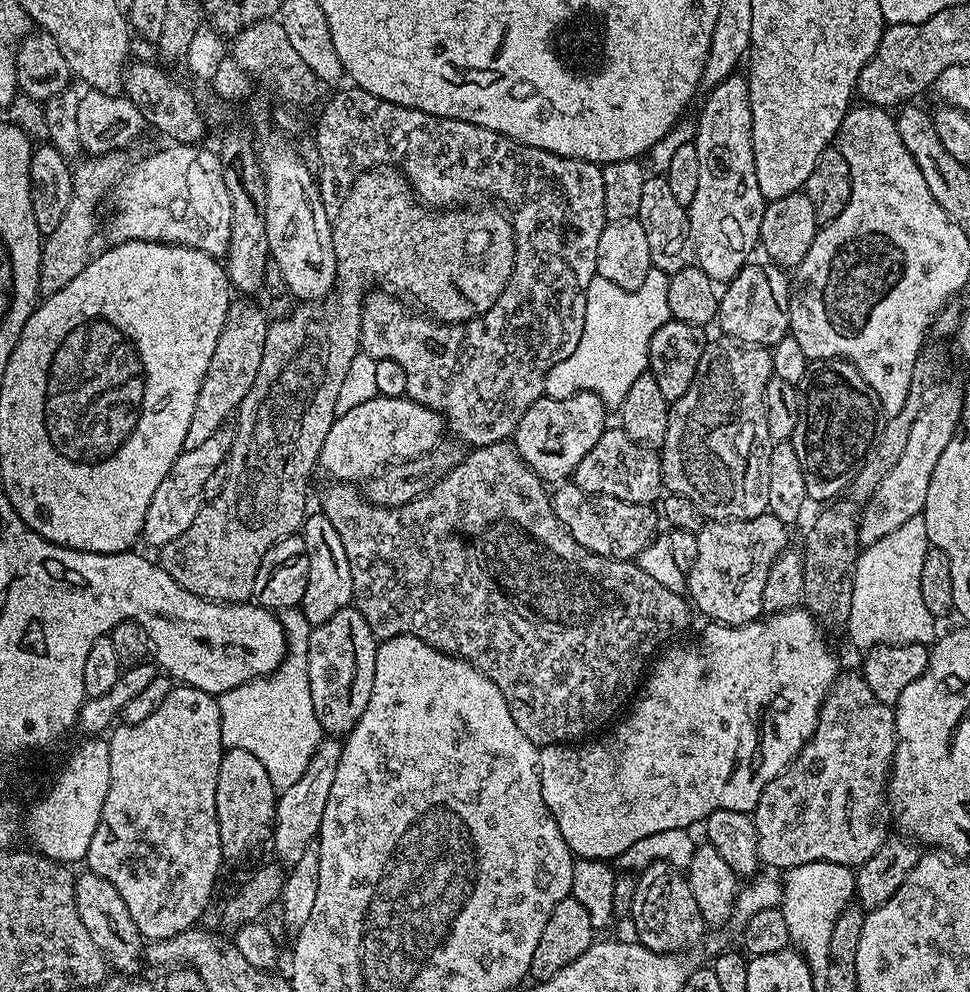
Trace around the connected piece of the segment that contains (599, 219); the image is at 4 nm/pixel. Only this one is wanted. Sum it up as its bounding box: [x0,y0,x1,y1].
[360,102,604,448]

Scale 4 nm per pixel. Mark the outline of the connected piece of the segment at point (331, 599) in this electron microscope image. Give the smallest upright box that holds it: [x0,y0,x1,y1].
[302,514,353,626]

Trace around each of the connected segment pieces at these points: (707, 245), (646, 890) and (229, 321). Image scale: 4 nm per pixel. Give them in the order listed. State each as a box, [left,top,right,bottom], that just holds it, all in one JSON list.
[[686,74,766,282],[630,862,706,954],[184,299,269,450]]

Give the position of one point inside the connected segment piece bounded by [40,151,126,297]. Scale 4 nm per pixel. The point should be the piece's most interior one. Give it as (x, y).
(63, 255)

